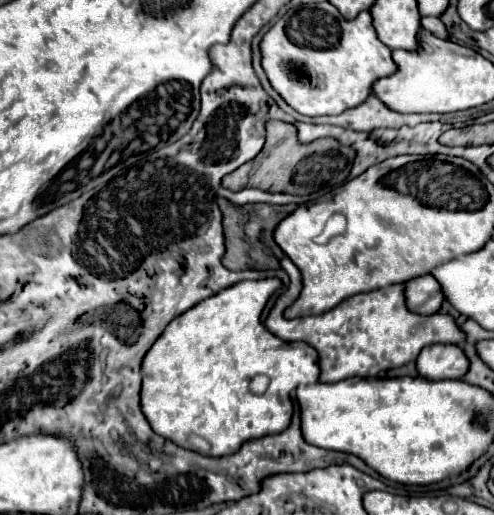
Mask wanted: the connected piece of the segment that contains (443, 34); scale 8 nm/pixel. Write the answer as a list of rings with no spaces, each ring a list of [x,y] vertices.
[[[422,18],[422,26],[424,26],[426,30],[430,30],[432,34],[436,34],[438,38],[444,38],[444,40],[450,38],[450,36],[448,36],[448,30],[446,30],[446,26],[442,24],[440,18]]]

